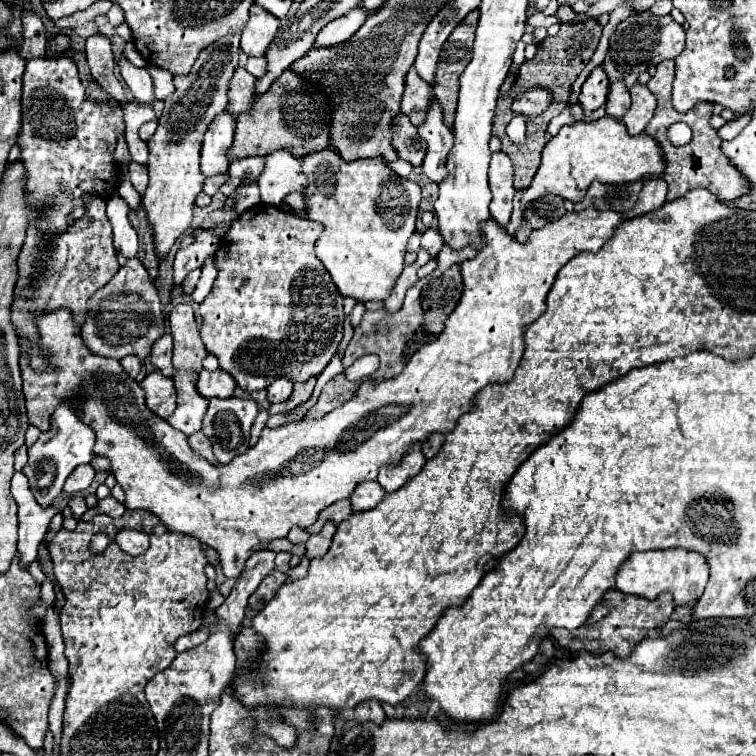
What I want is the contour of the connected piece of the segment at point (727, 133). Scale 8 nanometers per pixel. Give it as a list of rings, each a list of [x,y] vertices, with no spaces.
[[[749,114],[745,115],[741,121],[737,121],[737,123],[725,123],[721,129],[717,129],[717,135],[725,141],[725,139],[733,139],[741,129],[743,129],[743,125],[750,121],[751,116]]]

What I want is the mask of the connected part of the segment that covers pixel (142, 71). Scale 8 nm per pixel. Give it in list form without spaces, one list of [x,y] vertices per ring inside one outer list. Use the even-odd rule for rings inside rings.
[[[121,59],[119,67],[121,67],[121,77],[125,79],[133,97],[143,105],[153,103],[155,101],[155,87],[153,87],[153,79],[149,75],[149,69],[147,67],[135,67],[127,59]]]

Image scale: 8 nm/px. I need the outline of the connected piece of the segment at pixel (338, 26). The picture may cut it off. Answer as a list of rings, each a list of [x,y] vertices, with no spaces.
[[[353,9],[351,13],[339,17],[335,21],[331,21],[331,23],[327,23],[321,29],[321,33],[317,35],[313,47],[335,47],[339,43],[349,41],[359,31],[359,27],[363,25],[365,15],[367,15],[367,11]]]

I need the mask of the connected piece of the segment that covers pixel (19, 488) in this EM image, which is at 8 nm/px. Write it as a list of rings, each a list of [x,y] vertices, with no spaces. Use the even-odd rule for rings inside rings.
[[[15,471],[11,481],[12,495],[19,505],[19,539],[17,551],[21,553],[21,561],[29,567],[29,563],[37,557],[37,547],[45,539],[49,531],[51,517],[62,511],[55,507],[41,507],[31,489],[29,481],[22,472]]]

